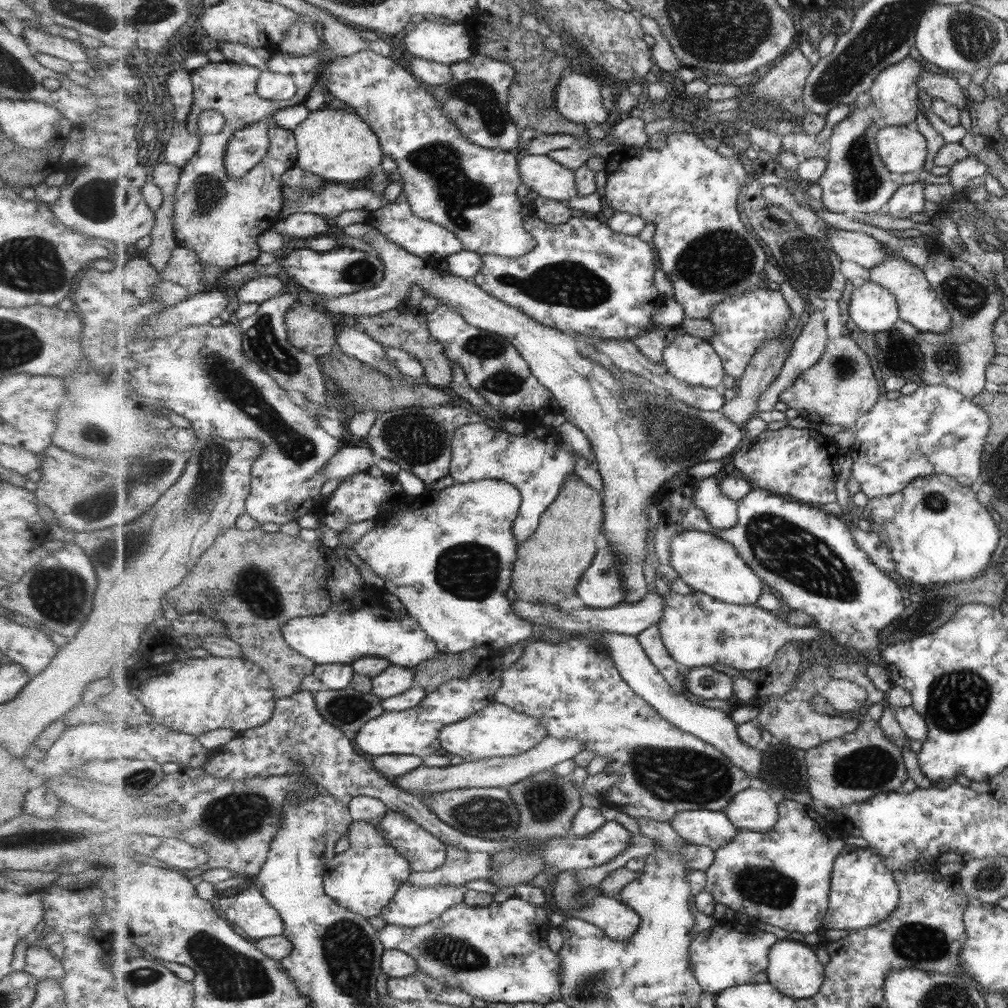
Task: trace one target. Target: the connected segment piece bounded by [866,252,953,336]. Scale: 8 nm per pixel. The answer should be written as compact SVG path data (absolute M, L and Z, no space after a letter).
M891 252L887 262L867 270L866 279L877 281L879 285L883 285L893 292L899 301L900 318L913 325L921 334L944 336L953 326L953 317L951 317L949 309L943 304L937 291L932 287L922 266L914 266L901 256Z

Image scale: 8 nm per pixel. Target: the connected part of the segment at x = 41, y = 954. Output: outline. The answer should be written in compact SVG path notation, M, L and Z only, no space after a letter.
M37 946L28 947L24 955L23 971L29 973L36 981L53 979L57 983L63 979L60 960L57 960L47 948Z

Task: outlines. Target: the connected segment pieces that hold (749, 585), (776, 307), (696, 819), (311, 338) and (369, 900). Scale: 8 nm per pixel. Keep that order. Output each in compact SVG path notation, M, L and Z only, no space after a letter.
M688 531L671 540L671 565L695 591L705 592L717 600L743 606L757 605L767 590L761 576L728 540L709 532Z
M755 286L743 296L731 296L728 300L719 302L709 316L709 320L717 328L717 334L709 342L724 360L726 373L740 379L757 349L769 343L769 339L781 335L791 316L793 310L789 308L783 294L767 286Z
M697 809L679 812L673 818L673 827L679 835L692 844L703 844L714 851L727 846L739 834L739 827L733 823L725 811Z
M296 305L285 316L288 339L298 349L319 357L331 353L337 345L337 328L327 313Z
M367 819L353 821L349 829L348 840L350 848L335 855L328 862L327 873L329 873L329 880L325 880L327 895L331 896L340 906L361 914L366 919L369 916L380 915L392 903L402 884L407 883L414 874L412 866L408 858L405 855L401 855L401 853L397 853L395 847L387 841L387 837L383 835L379 824L375 825Z

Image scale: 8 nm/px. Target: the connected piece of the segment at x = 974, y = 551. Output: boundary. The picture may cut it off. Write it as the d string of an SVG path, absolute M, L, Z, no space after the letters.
M933 475L915 479L901 492L896 492L891 496L869 499L862 511L862 514L863 518L870 522L870 530L883 539L883 542L886 544L886 548L891 552L893 560L896 562L897 572L902 577L909 579L913 584L941 584L941 582L968 581L980 577L983 572L988 570L987 566L991 564L993 554L995 554L995 550L997 550L997 546L999 546L999 542L1001 542L1001 538L1003 538L1003 532L1001 532L1001 528L998 528L1000 523L993 518L990 508L983 506L983 504L977 500L976 492L973 492L970 487L959 483L959 481L954 479L951 475Z

